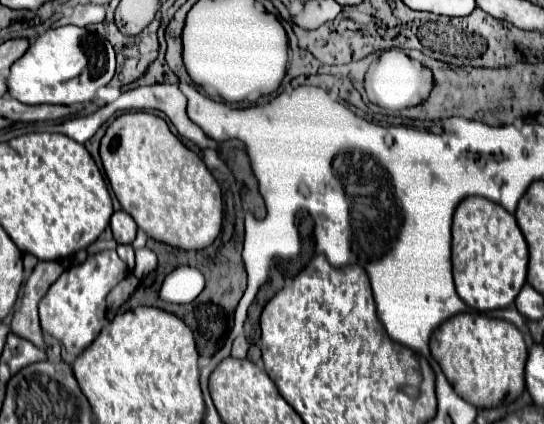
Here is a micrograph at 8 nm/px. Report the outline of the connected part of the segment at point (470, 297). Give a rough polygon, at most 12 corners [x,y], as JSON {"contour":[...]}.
{"contour":[[504,207],[454,211],[452,271],[474,311],[510,307],[528,247]]}

